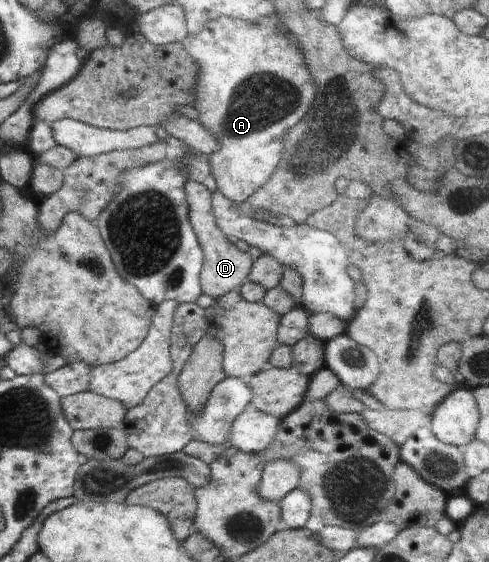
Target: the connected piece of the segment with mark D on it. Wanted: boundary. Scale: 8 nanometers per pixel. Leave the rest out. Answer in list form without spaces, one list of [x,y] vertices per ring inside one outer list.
[[[190,179],[186,181],[184,191],[186,191],[188,209],[190,209],[190,223],[192,223],[194,233],[198,235],[200,249],[202,249],[204,255],[204,264],[200,275],[201,291],[202,294],[216,300],[218,297],[232,292],[233,289],[245,285],[254,260],[248,252],[240,251],[234,243],[231,243],[230,239],[222,235],[218,225],[216,225],[214,213],[212,213],[212,194],[202,183]]]

